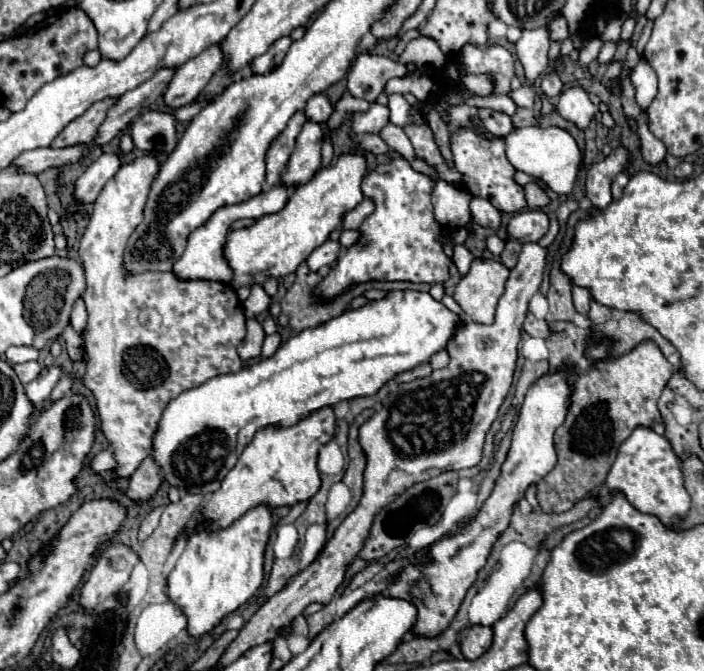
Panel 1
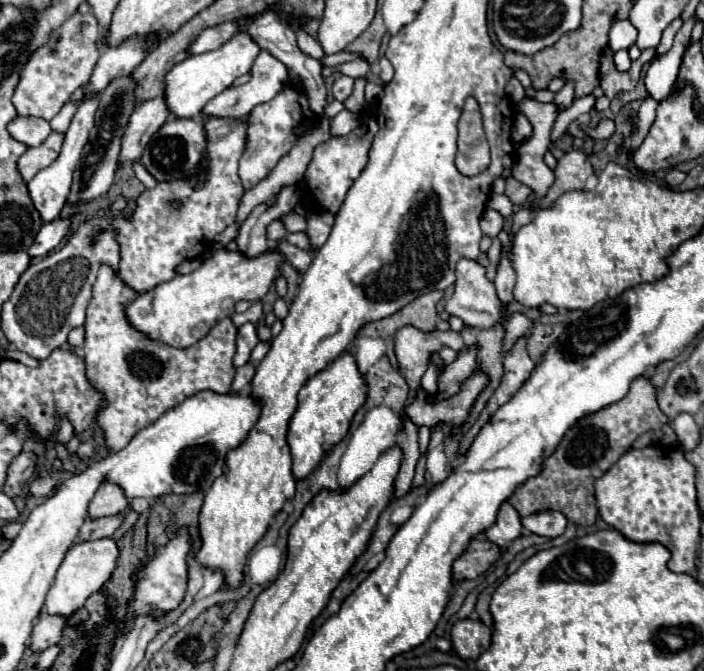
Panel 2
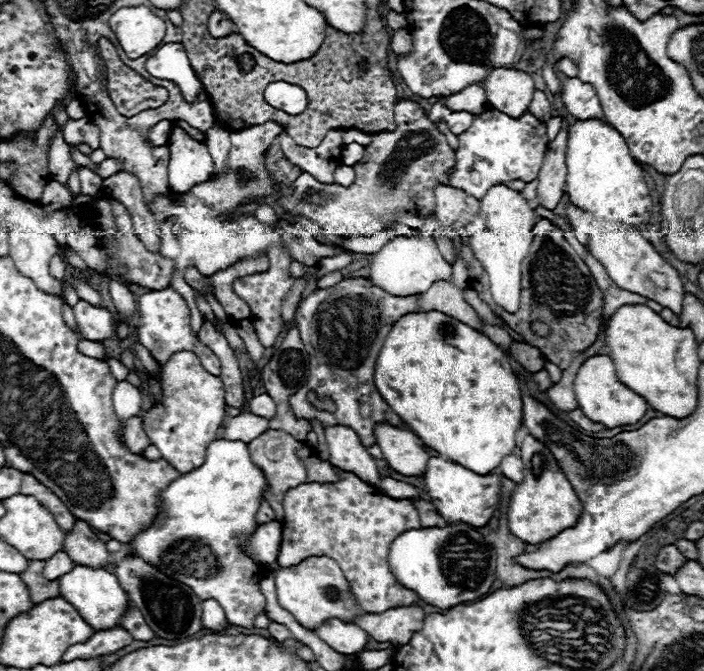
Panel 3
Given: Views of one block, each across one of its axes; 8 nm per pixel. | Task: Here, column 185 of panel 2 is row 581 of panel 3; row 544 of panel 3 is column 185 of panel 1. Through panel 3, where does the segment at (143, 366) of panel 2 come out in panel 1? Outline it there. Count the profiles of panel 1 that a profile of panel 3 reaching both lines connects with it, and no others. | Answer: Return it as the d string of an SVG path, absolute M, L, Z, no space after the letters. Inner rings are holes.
M142 156L132 164L124 164L100 192L92 218L80 240L80 260L86 270L86 292L82 296L88 310L84 332L84 384L96 398L100 428L114 452L116 468L112 478L130 478L140 462L152 450L152 436L166 404L184 390L196 388L206 380L238 372L242 360L236 352L246 336L246 318L236 290L224 282L180 280L172 272L130 274L124 268L124 248L130 234L142 222L142 210L150 192L150 184L158 174L158 160Z

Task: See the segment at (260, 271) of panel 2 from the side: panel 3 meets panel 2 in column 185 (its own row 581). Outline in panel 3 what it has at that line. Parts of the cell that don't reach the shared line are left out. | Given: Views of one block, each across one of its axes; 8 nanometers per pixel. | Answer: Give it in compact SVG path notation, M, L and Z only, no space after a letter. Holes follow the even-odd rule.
M310 556L296 566L280 568L274 572L274 582L280 606L290 610L290 614L294 614L294 618L308 630L320 628L330 618L354 622L354 618L362 614L362 608L356 604L340 566L328 556Z

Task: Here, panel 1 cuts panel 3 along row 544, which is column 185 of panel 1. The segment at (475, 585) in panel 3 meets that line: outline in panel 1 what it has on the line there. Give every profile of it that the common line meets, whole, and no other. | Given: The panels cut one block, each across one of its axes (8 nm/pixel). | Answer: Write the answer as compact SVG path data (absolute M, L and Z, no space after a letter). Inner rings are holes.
M406 290L390 292L382 300L344 312L316 328L306 328L282 344L274 356L260 358L256 364L244 366L236 374L214 376L210 382L204 382L194 390L186 390L178 398L170 400L162 412L158 430L154 432L152 458L158 462L162 476L170 486L184 488L190 494L212 494L220 488L220 482L234 468L238 456L260 428L268 424L294 426L324 406L334 406L356 396L376 394L400 372L412 370L414 366L428 362L432 354L444 350L448 340L454 336L456 326L458 316L442 302L436 302L428 292Z

